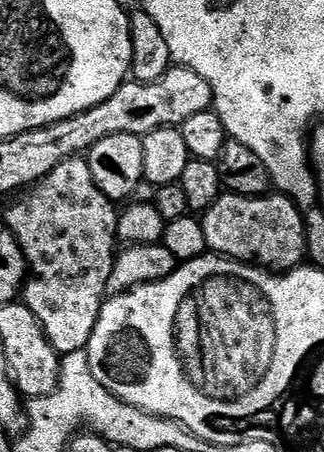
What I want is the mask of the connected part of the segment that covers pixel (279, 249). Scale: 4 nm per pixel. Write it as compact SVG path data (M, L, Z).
M226 192L201 217L211 253L271 270L297 268L307 259L303 209L281 194L257 198Z

